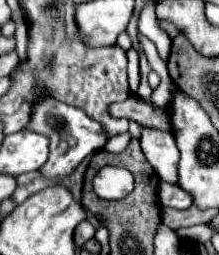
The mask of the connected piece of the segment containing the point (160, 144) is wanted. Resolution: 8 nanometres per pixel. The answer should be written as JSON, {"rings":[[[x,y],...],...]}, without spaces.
{"rings":[[[141,126],[141,148],[149,164],[155,168],[155,172],[171,182],[177,184],[177,164],[179,164],[179,150],[173,140],[173,134],[167,130]]]}

